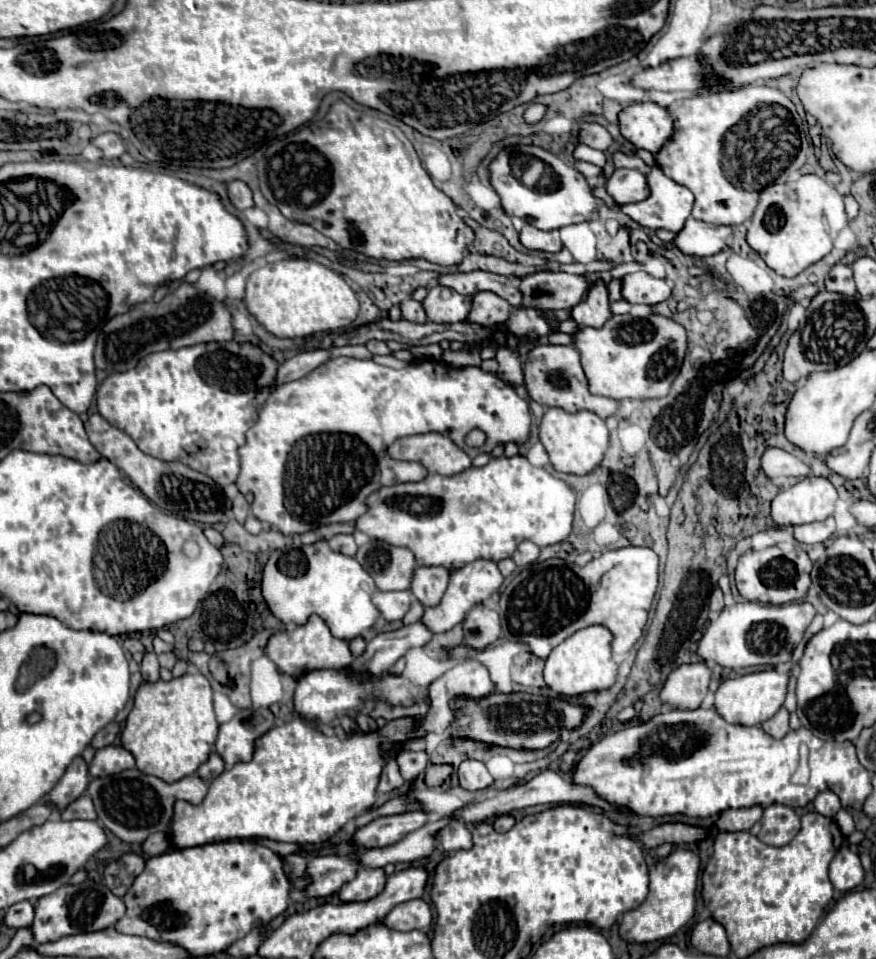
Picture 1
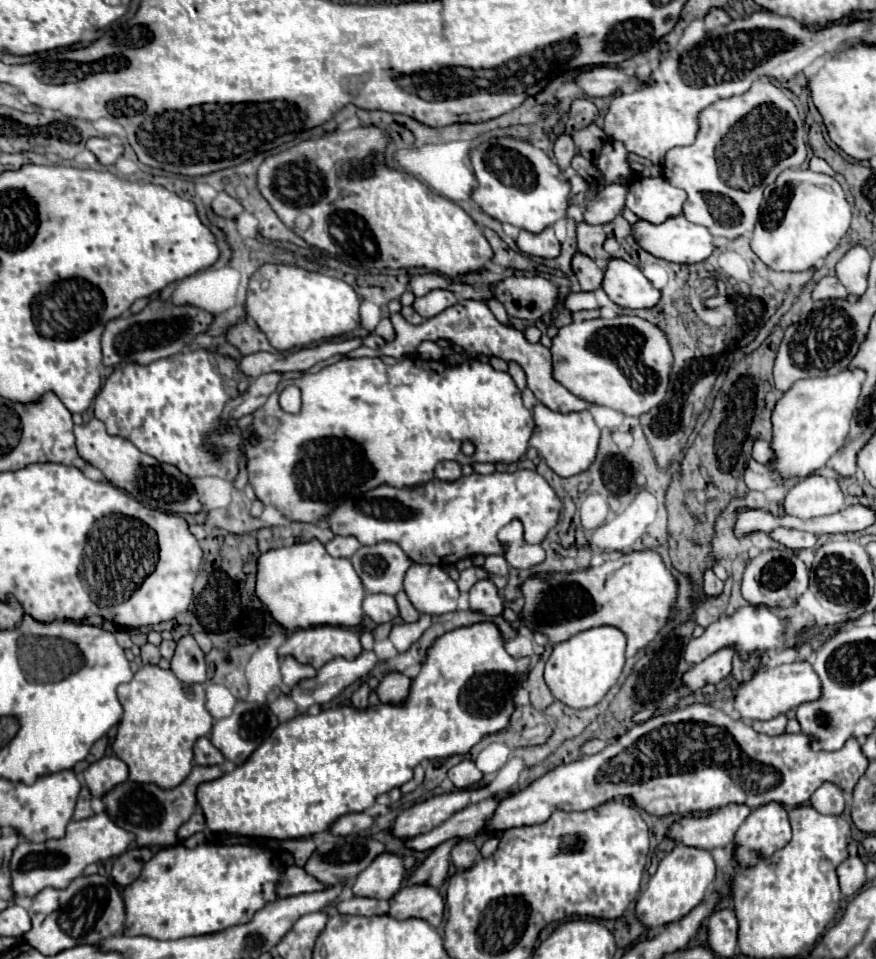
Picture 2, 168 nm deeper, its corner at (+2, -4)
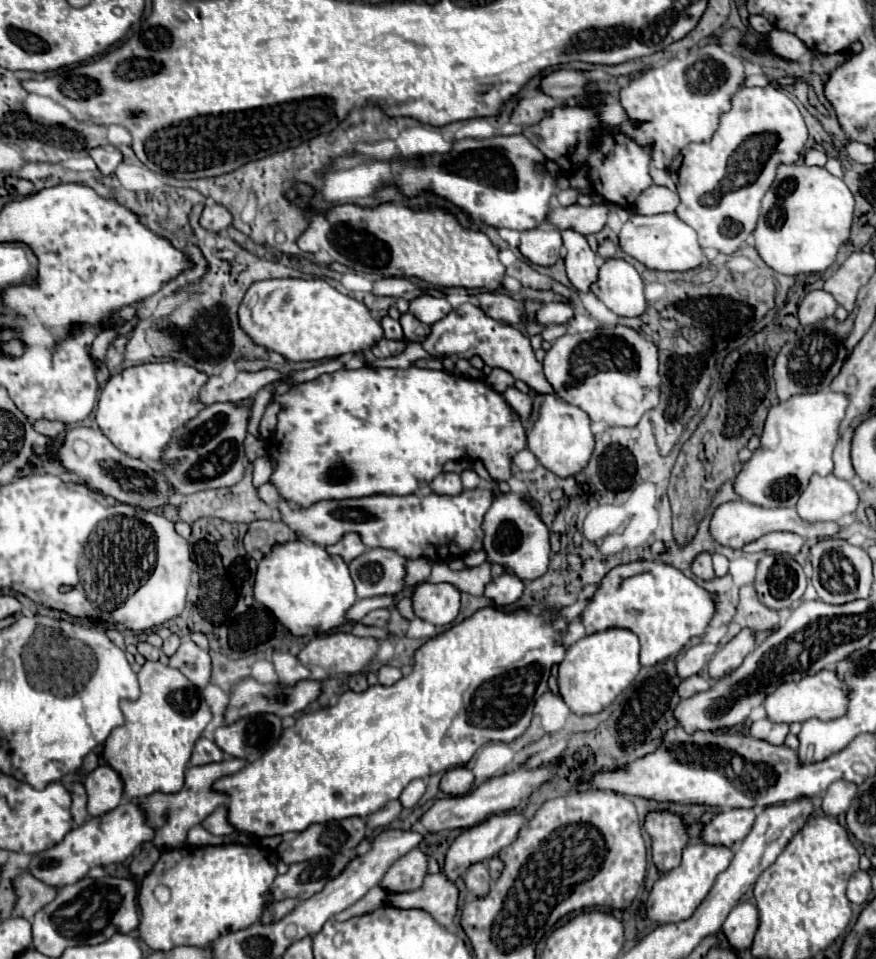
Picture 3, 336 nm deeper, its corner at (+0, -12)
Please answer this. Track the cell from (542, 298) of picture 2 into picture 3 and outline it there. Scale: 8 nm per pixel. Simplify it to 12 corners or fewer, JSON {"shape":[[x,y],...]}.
{"shape":[[480,292],[478,306],[494,320],[516,324],[520,302],[502,292]]}

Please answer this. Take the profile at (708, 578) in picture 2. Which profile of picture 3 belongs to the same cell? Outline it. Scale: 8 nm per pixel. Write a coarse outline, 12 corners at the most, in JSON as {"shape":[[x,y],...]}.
{"shape":[[708,552],[692,560],[692,572],[702,578],[714,578],[712,556]]}

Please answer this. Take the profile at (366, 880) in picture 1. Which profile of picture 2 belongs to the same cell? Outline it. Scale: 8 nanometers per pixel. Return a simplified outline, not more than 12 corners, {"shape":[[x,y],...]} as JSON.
{"shape":[[380,854],[352,886],[354,896],[390,900],[402,858]]}

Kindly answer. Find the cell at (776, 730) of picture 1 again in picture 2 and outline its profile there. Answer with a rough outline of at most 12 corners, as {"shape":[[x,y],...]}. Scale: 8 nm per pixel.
{"shape":[[784,714],[756,722],[754,728],[768,736],[778,736],[786,728]]}

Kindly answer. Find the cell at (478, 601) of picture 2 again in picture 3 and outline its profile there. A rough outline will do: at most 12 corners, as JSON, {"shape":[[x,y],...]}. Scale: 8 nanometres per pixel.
{"shape":[[504,572],[494,578],[484,596],[496,606],[516,602],[524,582],[516,574]]}

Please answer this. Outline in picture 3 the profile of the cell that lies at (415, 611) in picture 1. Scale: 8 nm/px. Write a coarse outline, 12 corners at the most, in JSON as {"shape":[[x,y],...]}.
{"shape":[[410,594],[398,600],[396,608],[404,618],[414,618]]}

